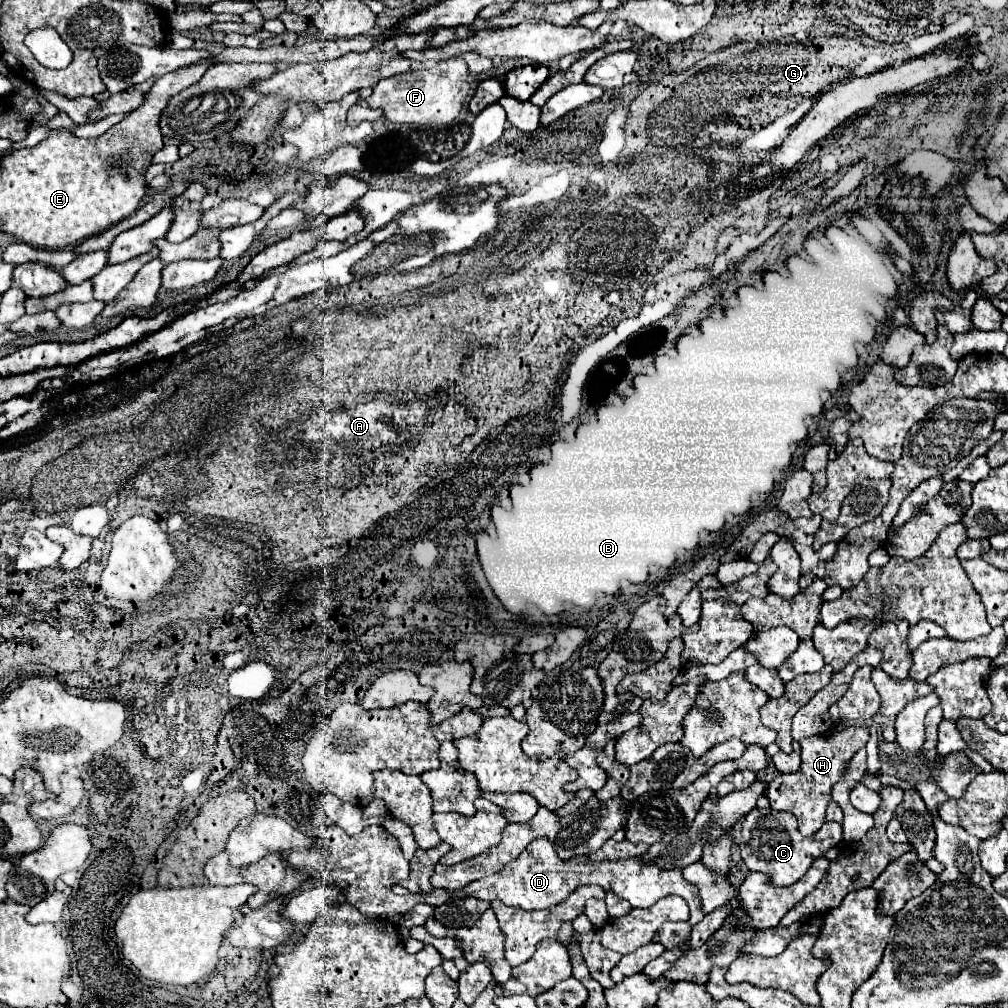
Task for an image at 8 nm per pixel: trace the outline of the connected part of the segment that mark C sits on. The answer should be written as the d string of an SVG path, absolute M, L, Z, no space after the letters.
M755 807L743 821L741 831L741 859L749 871L761 871L769 877L769 883L775 887L789 887L797 883L813 863L813 859L825 855L831 847L841 841L841 825L839 823L823 823L823 827L811 835L803 837L797 827L797 819L793 813L775 811L771 807L759 809Z

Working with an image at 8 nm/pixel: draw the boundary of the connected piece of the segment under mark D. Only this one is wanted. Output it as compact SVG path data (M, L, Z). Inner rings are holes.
M535 839L529 843L529 847L513 859L503 871L477 879L469 883L465 889L451 893L455 899L465 899L465 897L475 897L481 901L503 901L505 905L511 907L521 907L525 911L539 911L539 909L549 909L569 897L571 891L579 885L601 885L607 891L613 891L621 899L629 901L633 907L651 907L655 901L659 901L665 895L679 895L689 903L691 909L691 925L695 927L705 913L701 911L701 897L695 885L685 881L679 869L675 871L665 871L655 867L653 863L639 863L639 859L627 859L627 861L591 861L589 857L573 857L569 861L561 861L557 853L553 851L549 839Z

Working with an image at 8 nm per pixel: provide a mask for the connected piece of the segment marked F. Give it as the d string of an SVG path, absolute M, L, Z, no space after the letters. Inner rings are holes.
M457 57L433 63L425 69L407 71L379 81L373 87L373 93L367 97L367 105L371 109L383 109L385 117L393 123L419 123L445 129L457 121L467 95L469 95L467 63L463 61L463 57Z

